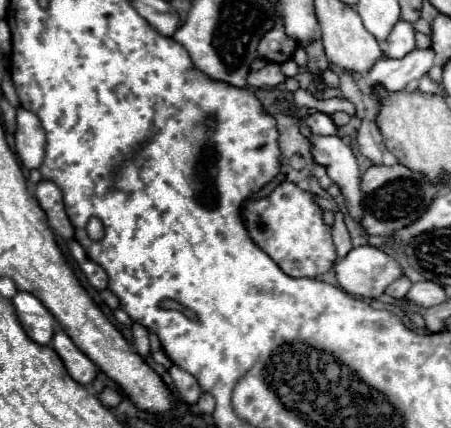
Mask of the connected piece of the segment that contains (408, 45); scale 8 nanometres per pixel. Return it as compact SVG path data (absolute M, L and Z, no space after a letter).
M399 20L395 28L391 30L387 42L385 42L385 56L389 58L403 58L415 48L415 30L413 24Z

